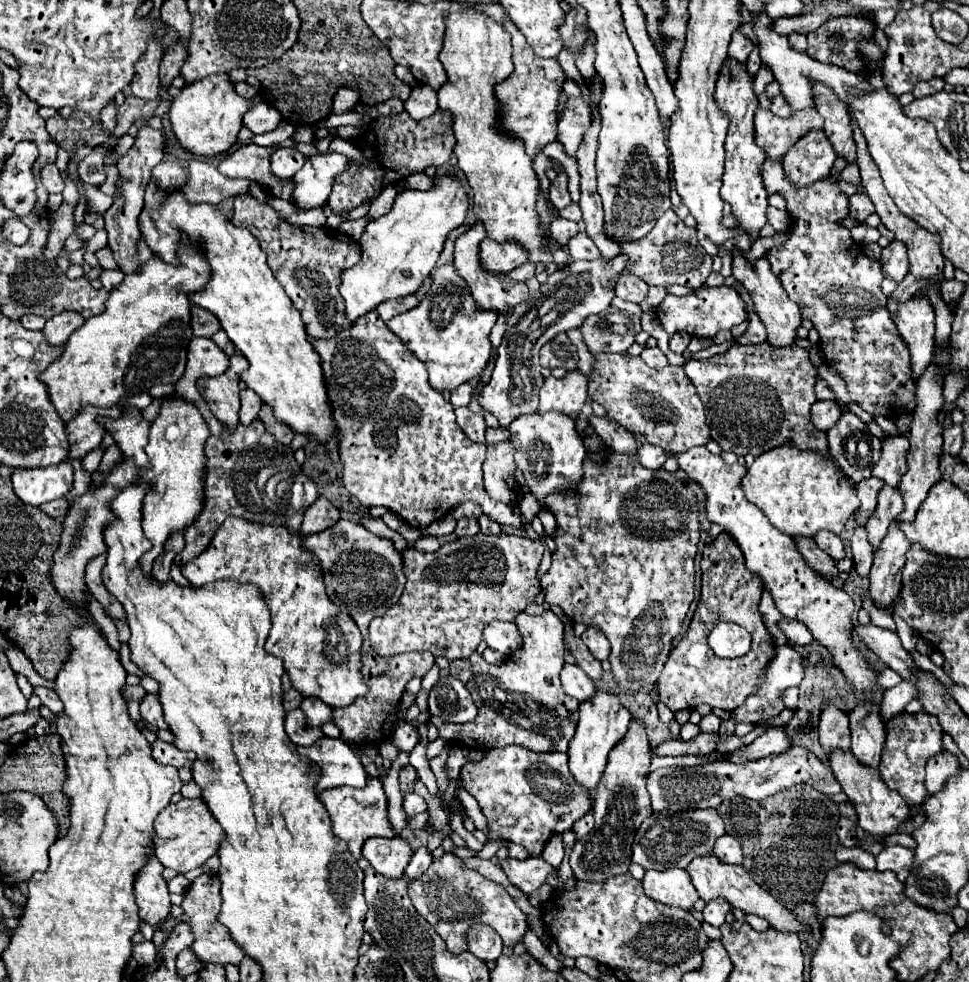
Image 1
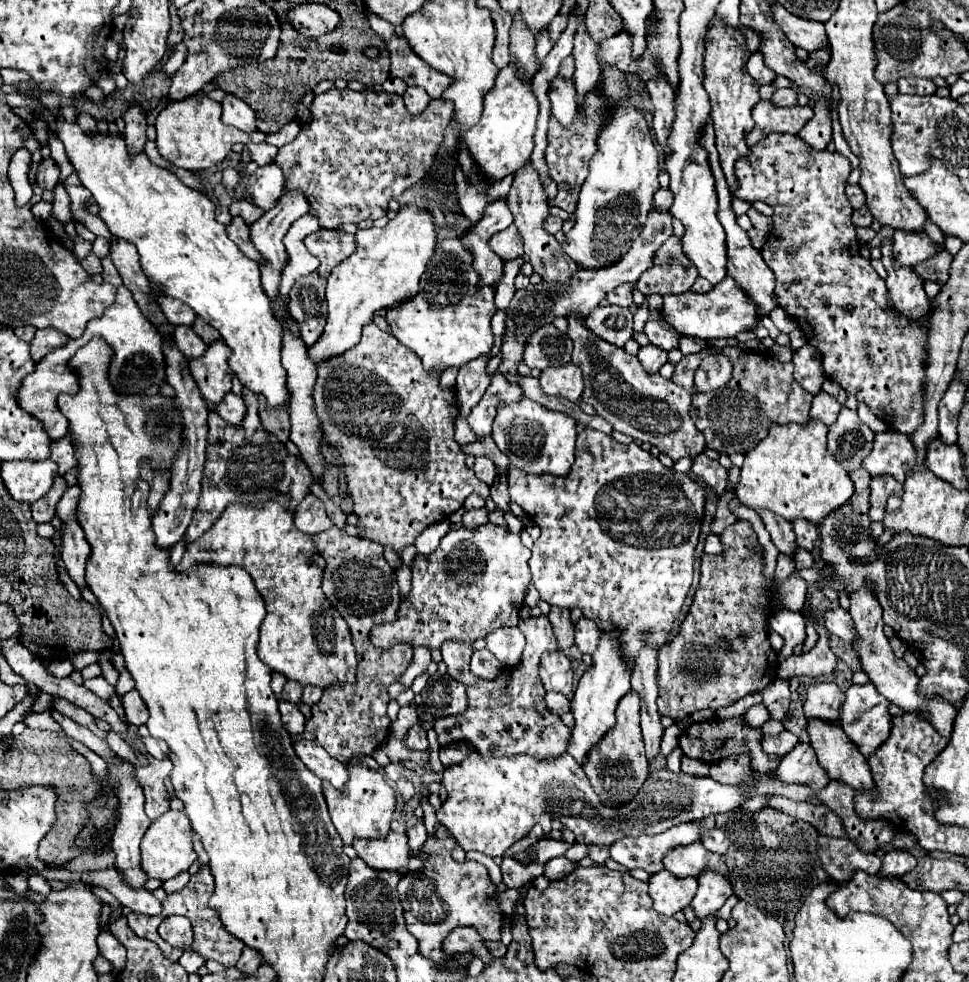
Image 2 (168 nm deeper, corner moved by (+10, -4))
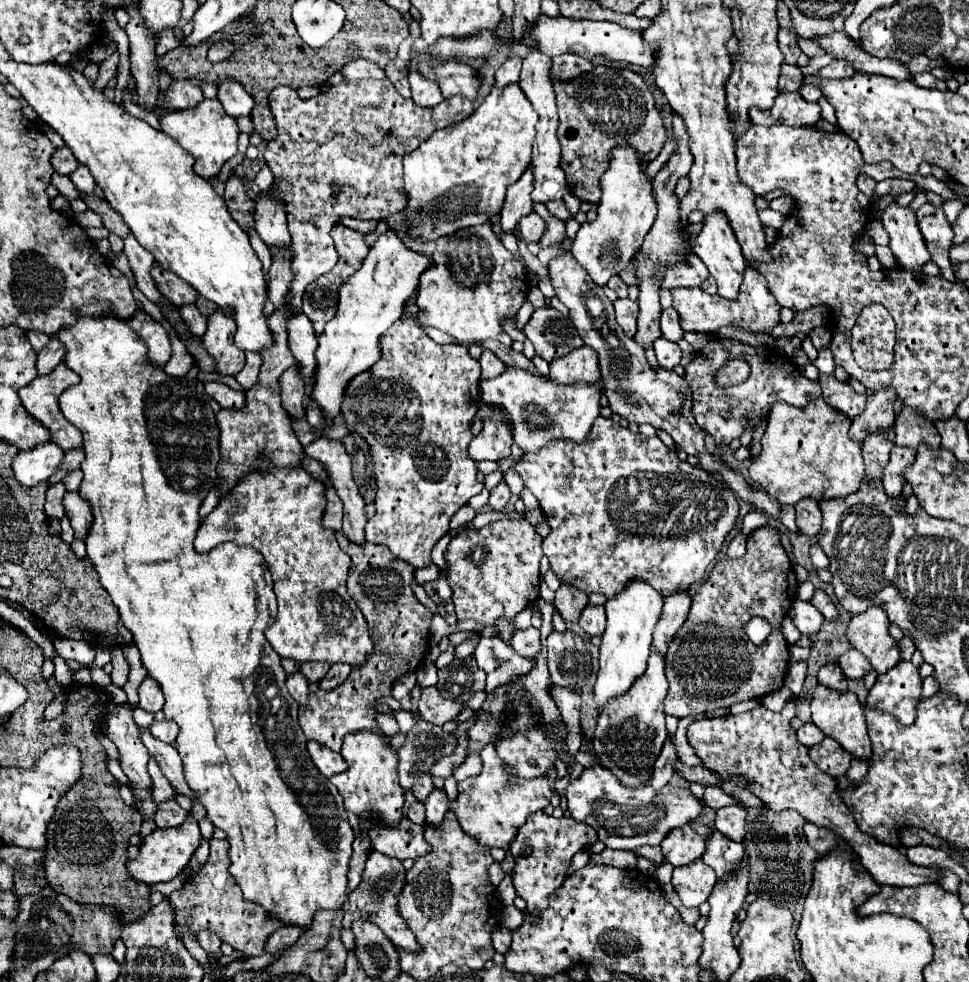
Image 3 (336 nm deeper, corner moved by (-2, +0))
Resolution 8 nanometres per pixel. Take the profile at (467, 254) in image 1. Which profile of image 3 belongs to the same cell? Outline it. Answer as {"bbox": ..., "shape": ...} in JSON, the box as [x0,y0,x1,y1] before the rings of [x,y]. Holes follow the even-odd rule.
{"bbox":[500,168,534,232],"shape":[[[528,168],[522,174],[522,178],[506,190],[506,200],[500,210],[502,232],[514,232],[518,220],[534,210],[532,202],[530,202],[530,190],[532,190],[532,174]]]}

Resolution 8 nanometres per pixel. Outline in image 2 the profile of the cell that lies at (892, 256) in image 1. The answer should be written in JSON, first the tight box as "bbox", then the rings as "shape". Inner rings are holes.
{"bbox":[892,230,944,266],"shape":[[[896,230],[892,240],[894,256],[904,266],[916,266],[918,262],[944,250],[944,246],[934,244],[926,234],[906,234],[904,230]]]}

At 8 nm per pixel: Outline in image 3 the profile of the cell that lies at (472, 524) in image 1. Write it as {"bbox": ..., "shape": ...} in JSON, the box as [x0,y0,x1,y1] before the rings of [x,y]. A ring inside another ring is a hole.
{"bbox":[488,480,510,510],"shape":[[[502,480],[492,492],[490,492],[490,500],[488,500],[488,506],[492,508],[492,510],[502,510],[506,504],[508,504],[508,500],[510,500],[510,490],[508,490],[508,486],[506,486],[506,482]]]}

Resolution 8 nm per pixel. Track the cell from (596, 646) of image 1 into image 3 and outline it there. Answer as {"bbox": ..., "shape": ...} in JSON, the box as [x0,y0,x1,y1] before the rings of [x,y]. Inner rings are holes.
{"bbox":[580,606,606,636],"shape":[[[586,606],[580,616],[580,628],[588,636],[602,636],[606,628],[606,612],[604,606]]]}

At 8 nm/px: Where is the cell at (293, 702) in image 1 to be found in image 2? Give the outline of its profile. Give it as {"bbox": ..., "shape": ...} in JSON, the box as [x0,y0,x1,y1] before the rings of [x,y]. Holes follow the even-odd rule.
{"bbox":[280,680,302,704],"shape":[[[288,680],[282,694],[280,694],[280,700],[290,700],[290,702],[298,704],[300,698],[302,698],[302,684],[296,680]]]}

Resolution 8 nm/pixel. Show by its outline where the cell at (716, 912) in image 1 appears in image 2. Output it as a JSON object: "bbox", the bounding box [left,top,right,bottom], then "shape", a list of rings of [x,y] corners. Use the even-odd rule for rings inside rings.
{"bbox":[692,870,732,918],"shape":[[[704,870],[698,876],[698,892],[692,900],[692,908],[698,918],[704,918],[708,914],[716,914],[728,896],[732,896],[732,886],[722,878],[722,874],[714,870]]]}

